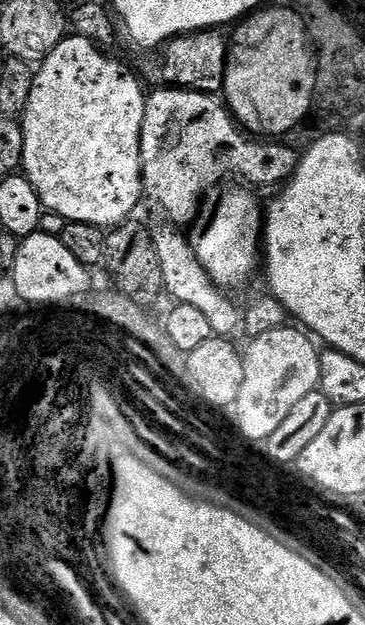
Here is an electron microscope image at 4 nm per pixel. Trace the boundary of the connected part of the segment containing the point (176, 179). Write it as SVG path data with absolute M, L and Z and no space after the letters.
M157 87L152 92L145 99L141 128L141 187L147 201L165 216L162 218L166 222L189 227L201 209L205 192L228 177L242 177L253 185L281 187L297 169L299 153L289 146L292 144L278 143L272 139L264 141L246 135L234 121L233 114L216 96L172 87Z

